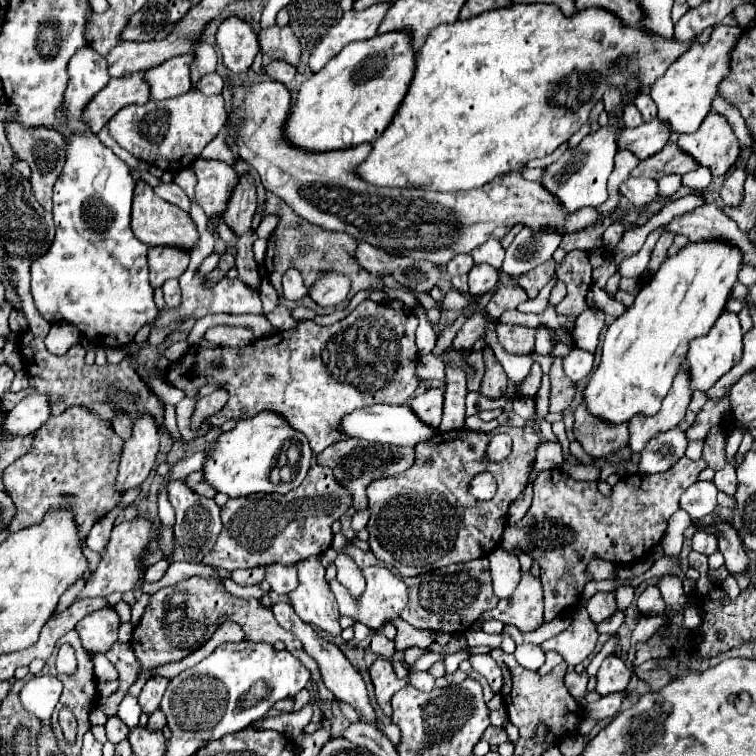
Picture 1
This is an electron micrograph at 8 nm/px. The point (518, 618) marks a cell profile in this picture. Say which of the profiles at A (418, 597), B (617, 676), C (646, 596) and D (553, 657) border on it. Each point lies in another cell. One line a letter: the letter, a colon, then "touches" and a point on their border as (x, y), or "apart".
A: touches (486, 612)
B: apart
C: apart
D: apart

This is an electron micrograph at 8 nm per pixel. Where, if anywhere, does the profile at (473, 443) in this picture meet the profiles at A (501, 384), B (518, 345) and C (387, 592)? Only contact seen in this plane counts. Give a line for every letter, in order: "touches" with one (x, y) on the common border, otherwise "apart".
A: apart
B: apart
C: touches (392, 569)

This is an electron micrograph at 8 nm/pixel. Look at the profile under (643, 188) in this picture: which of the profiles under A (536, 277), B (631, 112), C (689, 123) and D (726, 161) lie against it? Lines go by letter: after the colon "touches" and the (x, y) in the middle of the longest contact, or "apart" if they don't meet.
A: apart
B: apart
C: apart
D: apart

